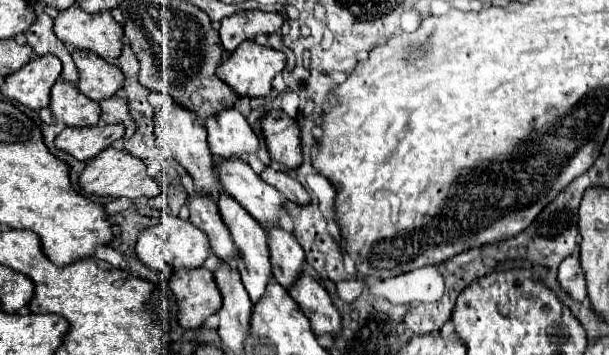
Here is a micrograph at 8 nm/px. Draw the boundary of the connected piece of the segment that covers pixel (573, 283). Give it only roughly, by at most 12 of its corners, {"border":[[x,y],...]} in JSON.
{"border":[[577,257],[559,265],[559,285],[577,303],[587,297]]}

